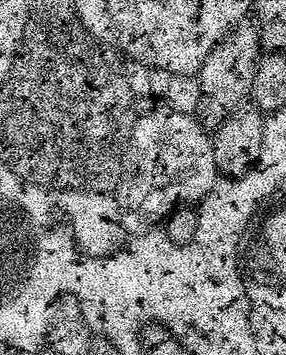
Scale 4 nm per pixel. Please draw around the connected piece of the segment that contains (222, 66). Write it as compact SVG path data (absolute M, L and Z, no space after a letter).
M250 20L237 22L218 41L216 48L208 52L208 60L204 60L196 75L200 86L200 102L196 117L205 130L217 130L220 124L224 124L224 120L228 120L232 111L237 110L250 98L252 79L256 77L256 64L263 52L258 27Z

